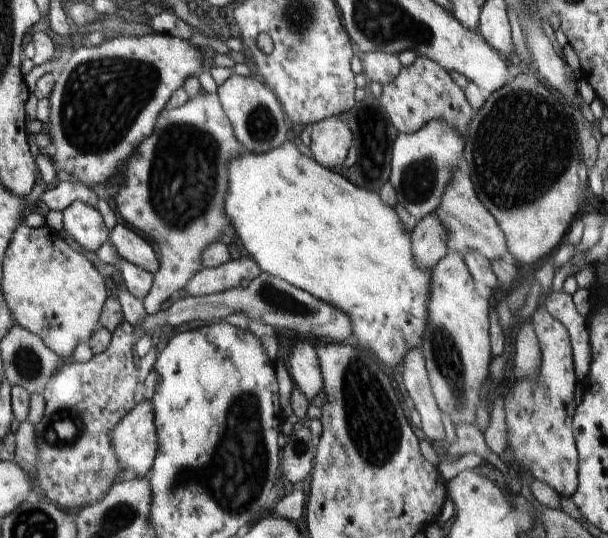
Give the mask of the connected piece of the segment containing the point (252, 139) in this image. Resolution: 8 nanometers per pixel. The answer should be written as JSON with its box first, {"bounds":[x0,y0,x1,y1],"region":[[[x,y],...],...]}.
{"bounds":[218,74,290,153],"region":[[[232,74],[218,87],[218,97],[224,114],[232,125],[234,136],[244,145],[245,150],[264,153],[274,147],[280,147],[290,137],[282,105],[273,91],[257,76],[243,77]]]}

